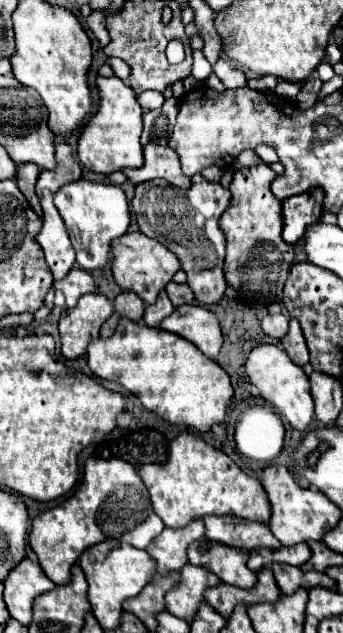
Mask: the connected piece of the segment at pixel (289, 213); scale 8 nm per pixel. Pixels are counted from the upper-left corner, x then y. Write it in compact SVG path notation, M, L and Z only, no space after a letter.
M309 190L283 200L283 240L295 244L303 238L309 224L317 222L323 212L323 190Z

